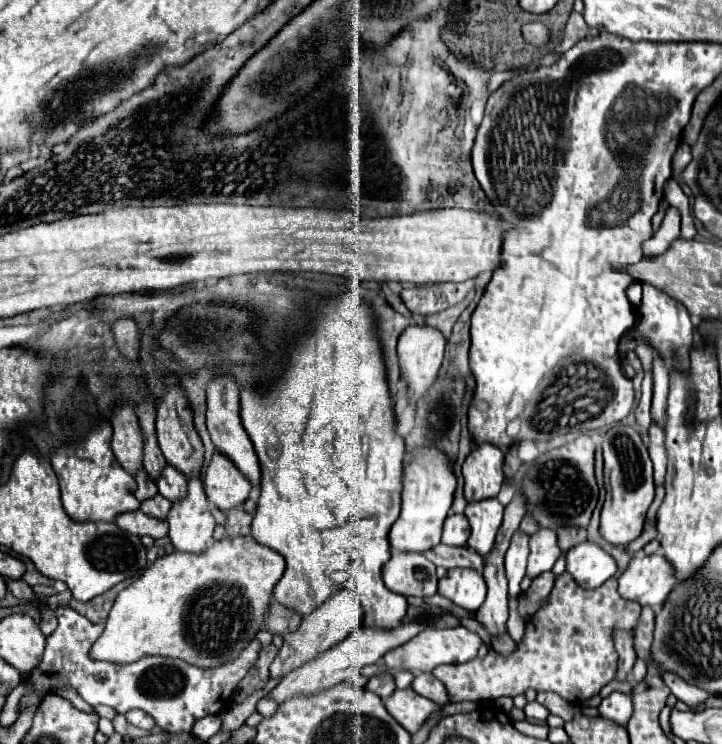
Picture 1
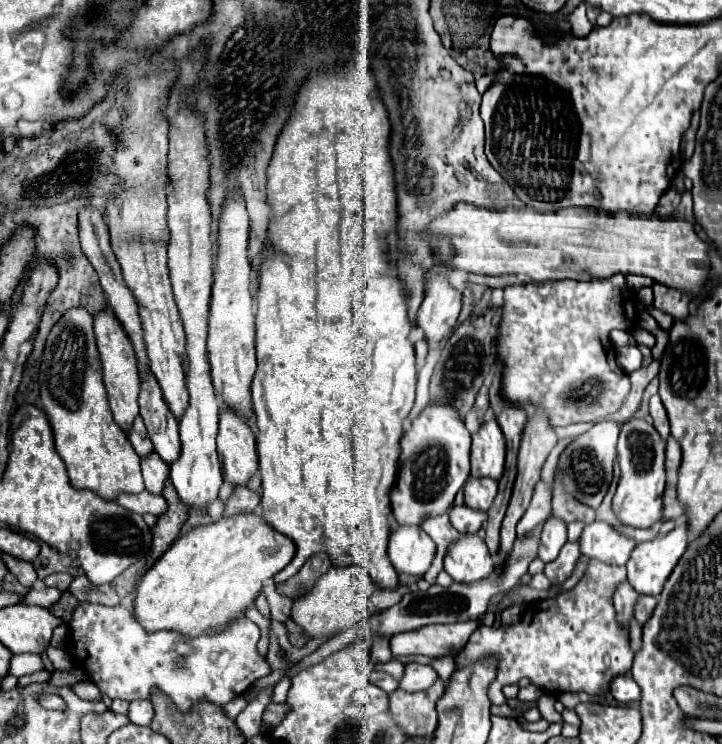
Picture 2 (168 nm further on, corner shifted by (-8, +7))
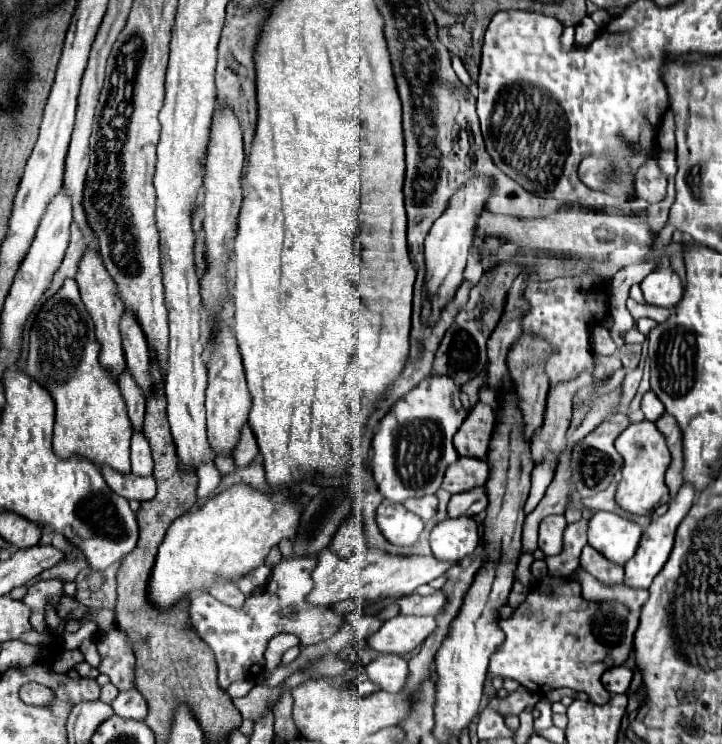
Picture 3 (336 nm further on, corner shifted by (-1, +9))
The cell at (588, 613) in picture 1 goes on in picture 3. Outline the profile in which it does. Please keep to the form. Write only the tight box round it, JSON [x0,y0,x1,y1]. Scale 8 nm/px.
[488,578,637,704]

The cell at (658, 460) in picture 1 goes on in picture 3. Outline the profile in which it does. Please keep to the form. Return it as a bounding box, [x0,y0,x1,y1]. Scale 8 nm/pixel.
[641,390,663,422]

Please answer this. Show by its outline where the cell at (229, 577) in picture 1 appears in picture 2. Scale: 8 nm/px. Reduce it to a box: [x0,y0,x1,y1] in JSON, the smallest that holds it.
[134,514,296,636]

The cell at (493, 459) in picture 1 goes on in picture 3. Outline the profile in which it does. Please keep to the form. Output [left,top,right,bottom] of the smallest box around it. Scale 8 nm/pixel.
[455,402,497,460]

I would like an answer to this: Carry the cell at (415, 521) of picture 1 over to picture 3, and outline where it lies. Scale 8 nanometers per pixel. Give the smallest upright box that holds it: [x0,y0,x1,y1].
[373,378,467,504]

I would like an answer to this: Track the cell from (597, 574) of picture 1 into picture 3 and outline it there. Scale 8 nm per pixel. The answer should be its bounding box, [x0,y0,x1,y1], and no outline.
[587,512,641,566]

